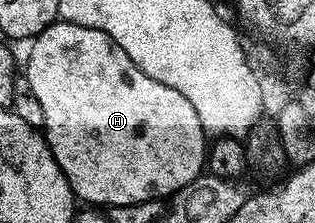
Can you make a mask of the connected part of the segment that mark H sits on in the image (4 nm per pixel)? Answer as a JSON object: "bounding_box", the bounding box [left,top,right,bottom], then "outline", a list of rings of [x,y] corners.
{"bounding_box":[26,19,206,207],"outline":[[[57,19],[54,24],[47,25],[37,37],[31,38],[28,49],[28,73],[26,72],[26,88],[32,92],[34,99],[42,107],[42,119],[44,120],[42,132],[44,140],[47,141],[58,167],[62,167],[62,175],[70,183],[72,192],[76,194],[81,202],[87,203],[92,207],[111,207],[113,205],[125,205],[126,203],[146,203],[147,201],[160,201],[161,199],[171,198],[182,187],[186,187],[191,181],[201,176],[206,169],[206,134],[202,123],[198,120],[198,115],[194,112],[194,103],[182,95],[182,91],[174,91],[174,87],[166,87],[166,83],[158,83],[158,79],[150,79],[102,31],[94,27],[82,27],[78,23],[70,23]]]}

